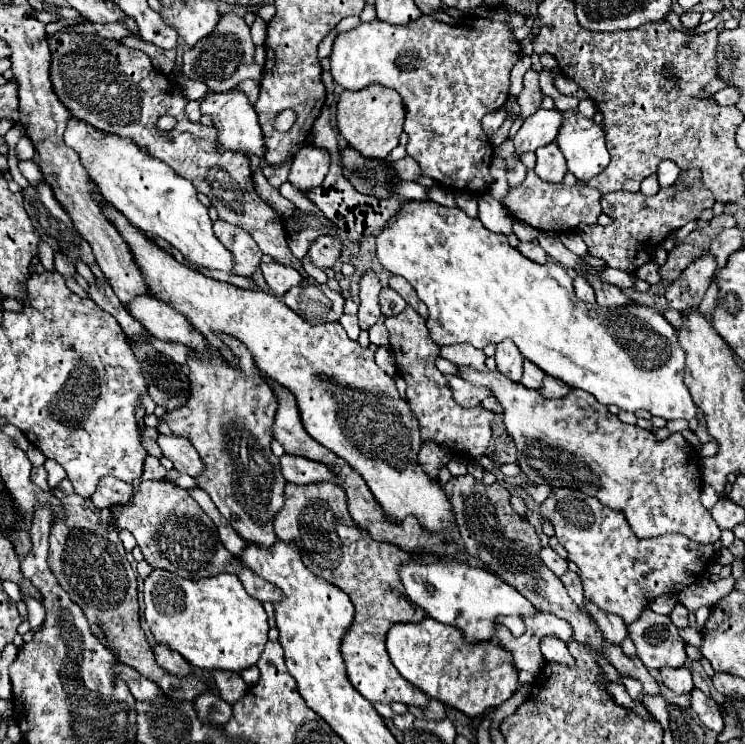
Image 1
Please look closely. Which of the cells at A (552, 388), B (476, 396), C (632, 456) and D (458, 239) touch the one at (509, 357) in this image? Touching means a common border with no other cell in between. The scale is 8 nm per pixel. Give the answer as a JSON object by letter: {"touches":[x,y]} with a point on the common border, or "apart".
{"A":"apart","B":"apart","C":{"touches":[507,376]},"D":{"touches":[514,344]}}

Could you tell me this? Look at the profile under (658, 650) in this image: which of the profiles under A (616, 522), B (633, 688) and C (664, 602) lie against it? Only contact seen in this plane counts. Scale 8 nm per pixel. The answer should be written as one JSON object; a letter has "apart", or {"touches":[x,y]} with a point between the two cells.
{"A":{"touches":[639,616]},"B":"apart","C":{"touches":[658,612]}}

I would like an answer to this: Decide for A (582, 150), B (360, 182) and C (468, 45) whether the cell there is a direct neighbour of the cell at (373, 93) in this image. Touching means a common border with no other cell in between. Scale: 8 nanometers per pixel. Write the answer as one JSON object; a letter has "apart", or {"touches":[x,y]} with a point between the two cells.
{"A":"apart","B":{"touches":[366,156]},"C":{"touches":[388,88]}}

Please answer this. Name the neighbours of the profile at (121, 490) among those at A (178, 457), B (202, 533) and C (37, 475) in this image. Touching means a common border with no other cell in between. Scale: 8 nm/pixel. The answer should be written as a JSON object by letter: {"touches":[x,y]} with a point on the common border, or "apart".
{"A":"apart","B":{"touches":[118,504]},"C":"apart"}

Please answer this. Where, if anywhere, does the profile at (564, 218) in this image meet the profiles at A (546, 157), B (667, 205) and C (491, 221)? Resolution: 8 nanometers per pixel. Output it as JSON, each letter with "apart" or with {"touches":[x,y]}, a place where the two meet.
{"A":{"touches":[545,180]},"B":{"touches":[586,225]},"C":{"touches":[508,210]}}

